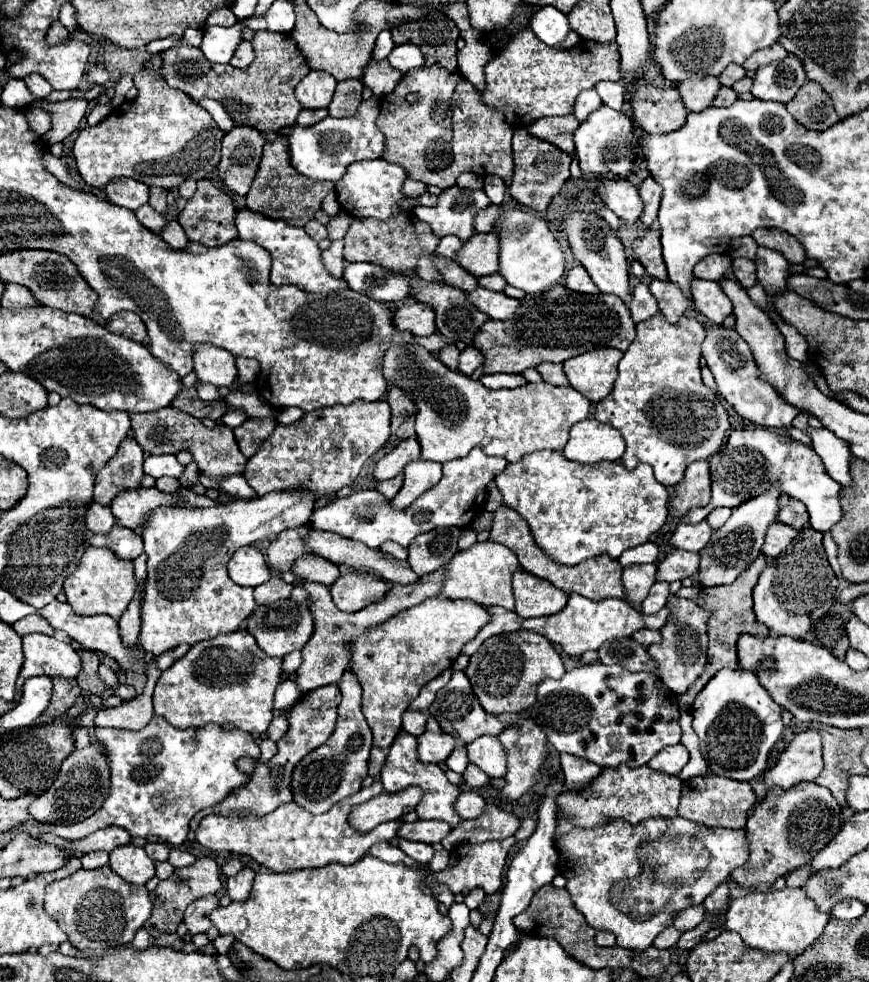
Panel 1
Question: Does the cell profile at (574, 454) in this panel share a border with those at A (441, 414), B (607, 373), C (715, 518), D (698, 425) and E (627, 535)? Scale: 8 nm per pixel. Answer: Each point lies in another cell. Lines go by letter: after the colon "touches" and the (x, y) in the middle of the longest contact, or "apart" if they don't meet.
A: touches (571, 427)
B: apart
C: apart
D: touches (616, 429)
E: touches (587, 463)

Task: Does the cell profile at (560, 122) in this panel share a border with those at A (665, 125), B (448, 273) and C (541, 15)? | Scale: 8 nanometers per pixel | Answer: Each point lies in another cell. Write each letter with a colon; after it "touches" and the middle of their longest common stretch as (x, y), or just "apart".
A: apart
B: apart
C: apart

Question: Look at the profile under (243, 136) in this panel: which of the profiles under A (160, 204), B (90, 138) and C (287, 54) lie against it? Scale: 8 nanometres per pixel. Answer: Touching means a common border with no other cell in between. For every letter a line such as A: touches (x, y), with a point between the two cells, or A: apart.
A: apart
B: touches (220, 153)
C: touches (251, 126)

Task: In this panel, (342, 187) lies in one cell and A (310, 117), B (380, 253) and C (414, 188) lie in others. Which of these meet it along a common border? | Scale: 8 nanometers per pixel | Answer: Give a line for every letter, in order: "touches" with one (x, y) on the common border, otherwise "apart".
A: apart
B: touches (381, 220)
C: touches (403, 187)

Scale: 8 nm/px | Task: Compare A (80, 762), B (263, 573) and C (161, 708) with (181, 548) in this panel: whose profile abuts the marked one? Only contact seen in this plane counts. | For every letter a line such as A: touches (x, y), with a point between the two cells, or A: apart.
A: apart
B: touches (228, 572)
C: touches (217, 636)

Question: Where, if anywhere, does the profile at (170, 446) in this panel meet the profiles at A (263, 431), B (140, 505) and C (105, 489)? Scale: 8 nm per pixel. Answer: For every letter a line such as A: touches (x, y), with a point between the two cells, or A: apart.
A: touches (238, 445)
B: apart
C: touches (139, 444)

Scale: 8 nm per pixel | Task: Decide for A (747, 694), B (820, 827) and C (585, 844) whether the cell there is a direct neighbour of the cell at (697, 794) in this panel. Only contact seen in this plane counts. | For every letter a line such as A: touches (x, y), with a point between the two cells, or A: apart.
A: touches (727, 777)
B: touches (750, 812)
C: touches (708, 826)

